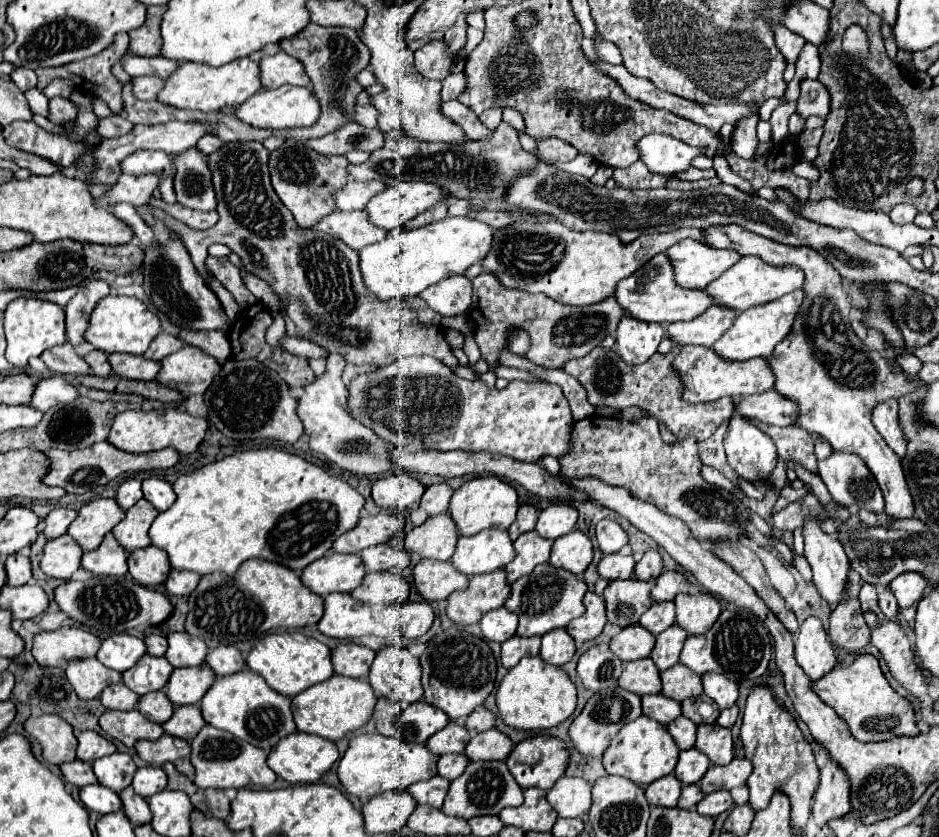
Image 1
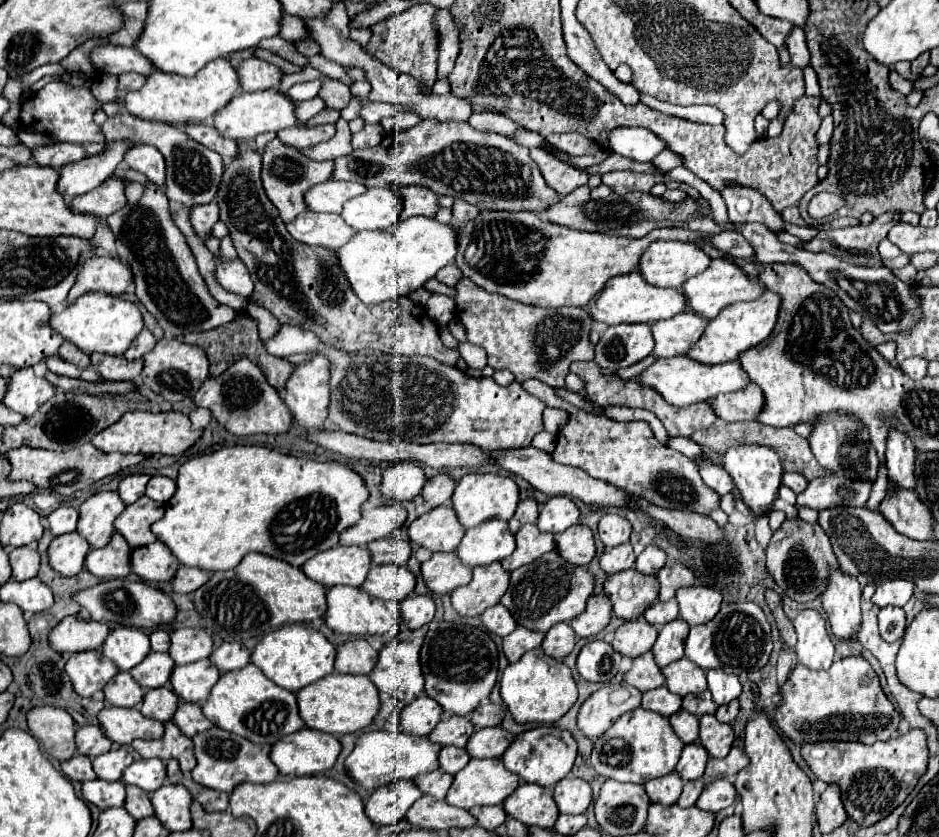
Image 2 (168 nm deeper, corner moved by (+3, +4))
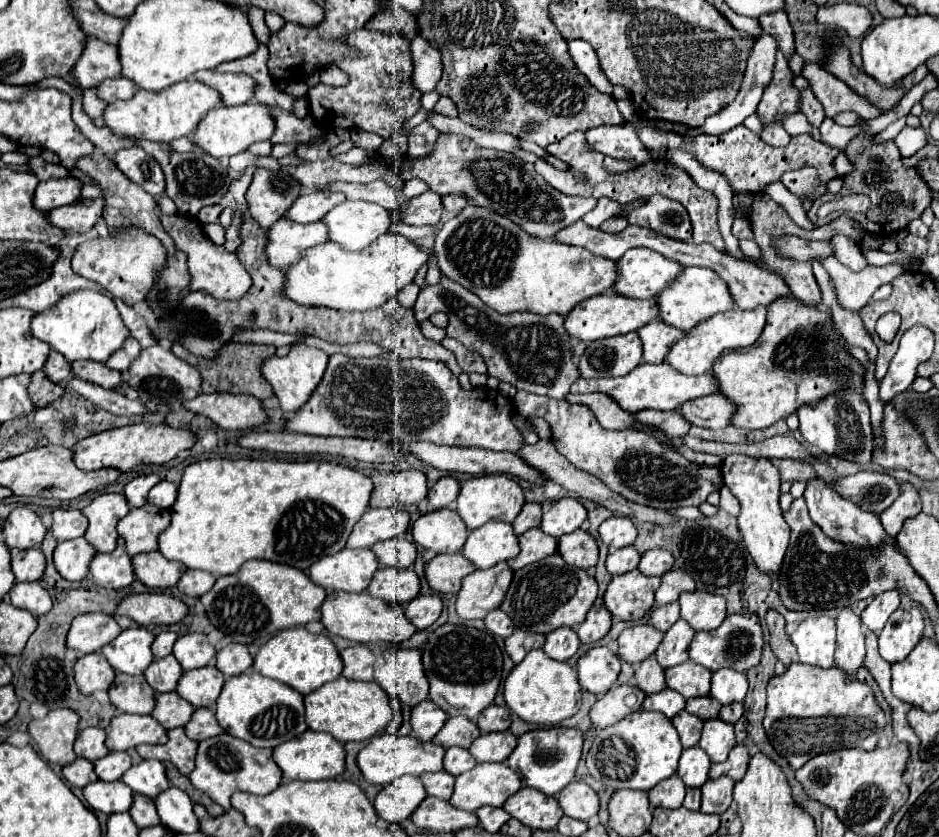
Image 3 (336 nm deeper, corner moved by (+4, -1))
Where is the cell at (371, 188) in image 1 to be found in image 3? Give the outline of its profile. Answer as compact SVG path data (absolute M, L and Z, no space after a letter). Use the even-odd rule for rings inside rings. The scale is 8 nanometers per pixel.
M315 191L305 193L297 197L297 201L291 205L287 217L297 223L313 223L323 219L335 205L343 203L347 199L341 191Z

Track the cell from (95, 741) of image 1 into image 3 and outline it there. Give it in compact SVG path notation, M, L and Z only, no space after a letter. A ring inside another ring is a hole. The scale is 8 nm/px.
M87 727L79 733L75 741L75 753L77 757L97 761L99 757L105 757L109 753L105 745L105 731L101 727Z

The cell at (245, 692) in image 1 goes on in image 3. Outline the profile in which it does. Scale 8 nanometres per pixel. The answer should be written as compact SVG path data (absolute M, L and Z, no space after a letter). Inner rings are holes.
M253 671L225 681L215 705L215 719L225 733L249 741L253 747L275 749L277 745L307 731L303 697L289 685L279 683L275 679L267 679Z

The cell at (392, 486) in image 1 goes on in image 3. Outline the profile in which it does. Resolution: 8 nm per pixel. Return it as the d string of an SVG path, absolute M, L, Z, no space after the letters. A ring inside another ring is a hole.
M407 469L395 475L395 495L399 505L417 505L425 499L427 489L427 477L419 469Z

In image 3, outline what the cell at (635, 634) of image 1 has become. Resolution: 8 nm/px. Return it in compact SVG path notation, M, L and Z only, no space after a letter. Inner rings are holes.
M633 625L633 627L627 627L625 631L621 631L621 635L617 639L619 641L617 653L623 661L637 665L655 653L661 639L663 639L663 633L653 629L651 625Z

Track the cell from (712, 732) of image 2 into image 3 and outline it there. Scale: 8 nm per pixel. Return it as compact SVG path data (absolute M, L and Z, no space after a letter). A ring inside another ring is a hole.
M721 719L705 721L699 747L711 757L713 763L723 763L727 759L729 751L735 747L733 725L725 723Z

